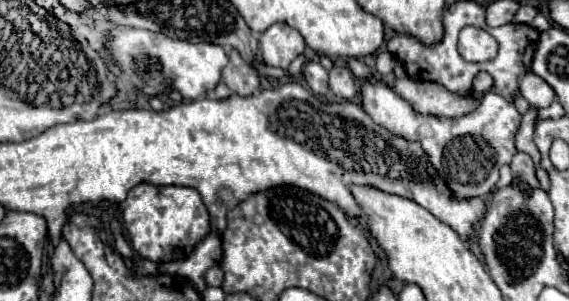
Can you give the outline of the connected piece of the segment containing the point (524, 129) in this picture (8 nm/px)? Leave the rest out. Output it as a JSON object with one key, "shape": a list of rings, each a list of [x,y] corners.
{"shape":[[[534,107],[522,117],[522,125],[520,125],[520,131],[518,131],[518,137],[516,137],[516,147],[518,147],[518,151],[528,153],[534,159],[534,163],[538,165],[540,163],[540,151],[538,151],[536,143],[532,141],[534,117],[536,117],[536,109]]]}

